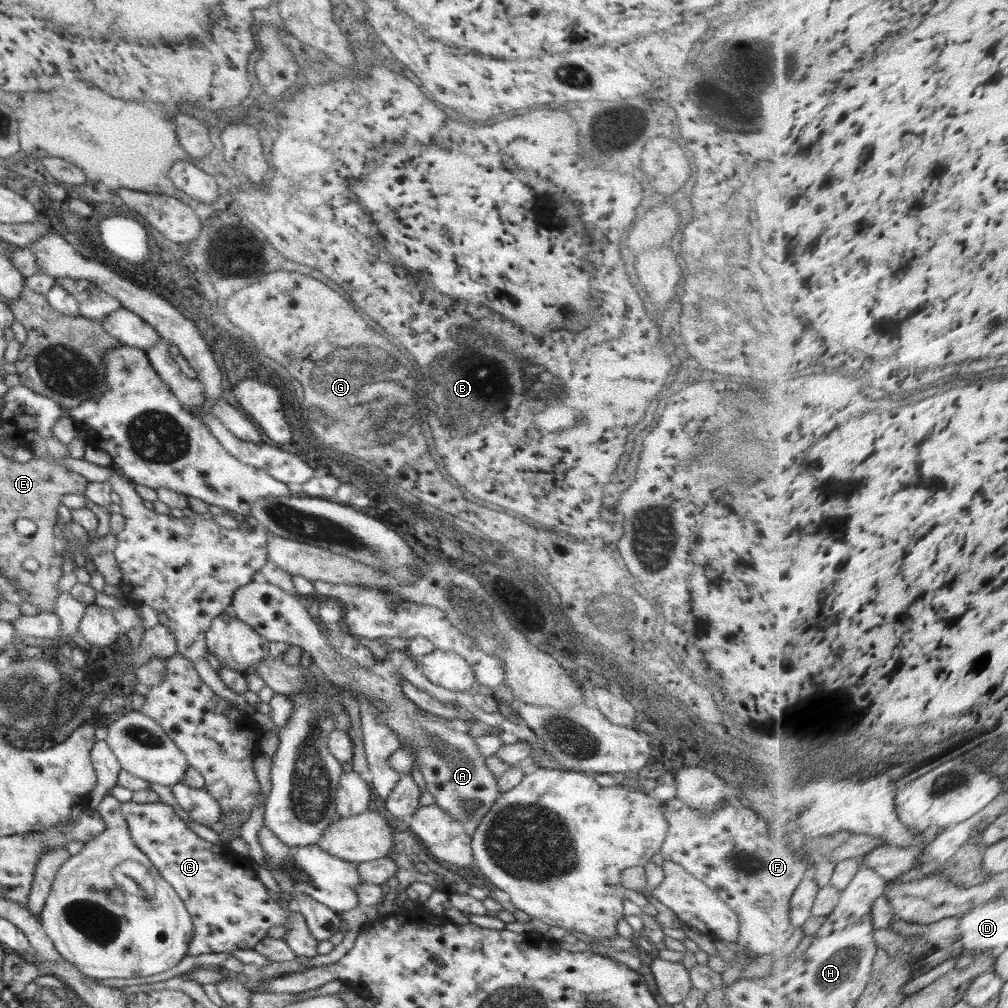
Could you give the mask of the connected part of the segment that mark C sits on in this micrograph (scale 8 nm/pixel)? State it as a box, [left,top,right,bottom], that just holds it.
[121,800,319,959]

